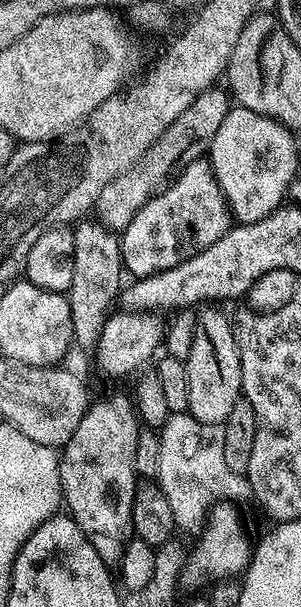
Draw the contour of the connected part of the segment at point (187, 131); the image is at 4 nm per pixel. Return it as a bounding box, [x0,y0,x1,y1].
[94,86,230,230]

